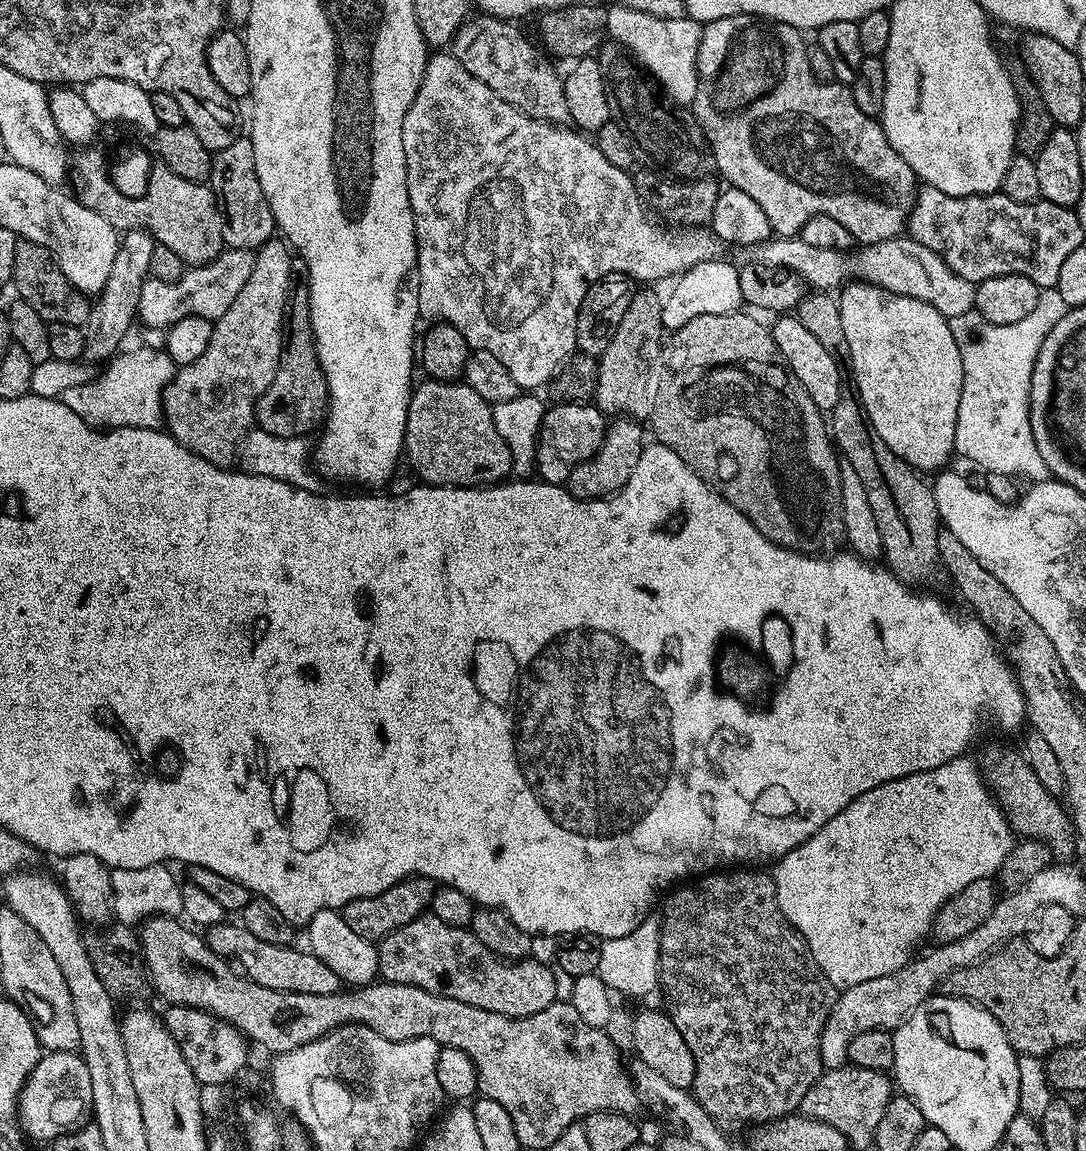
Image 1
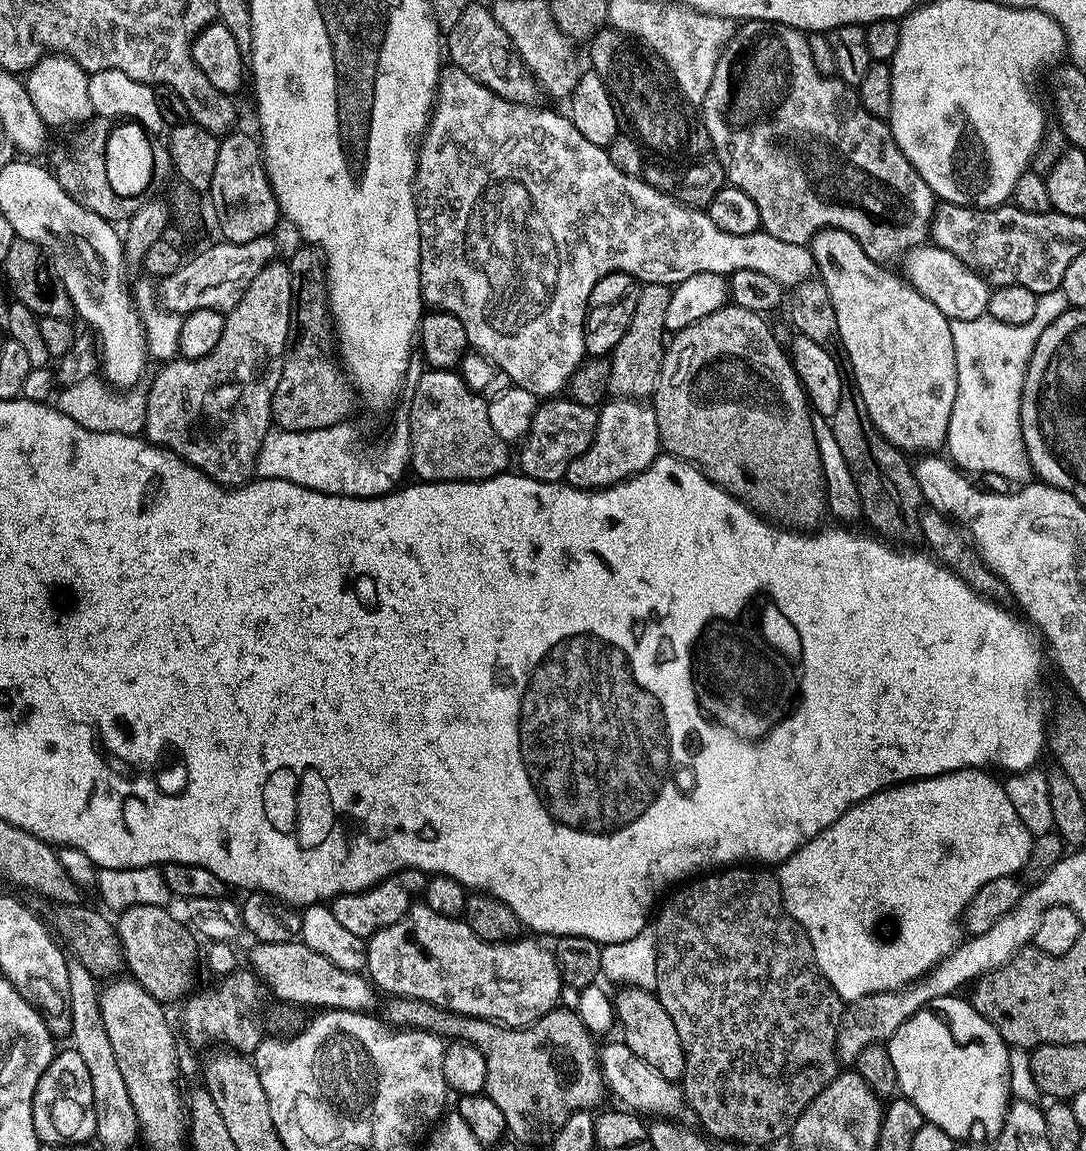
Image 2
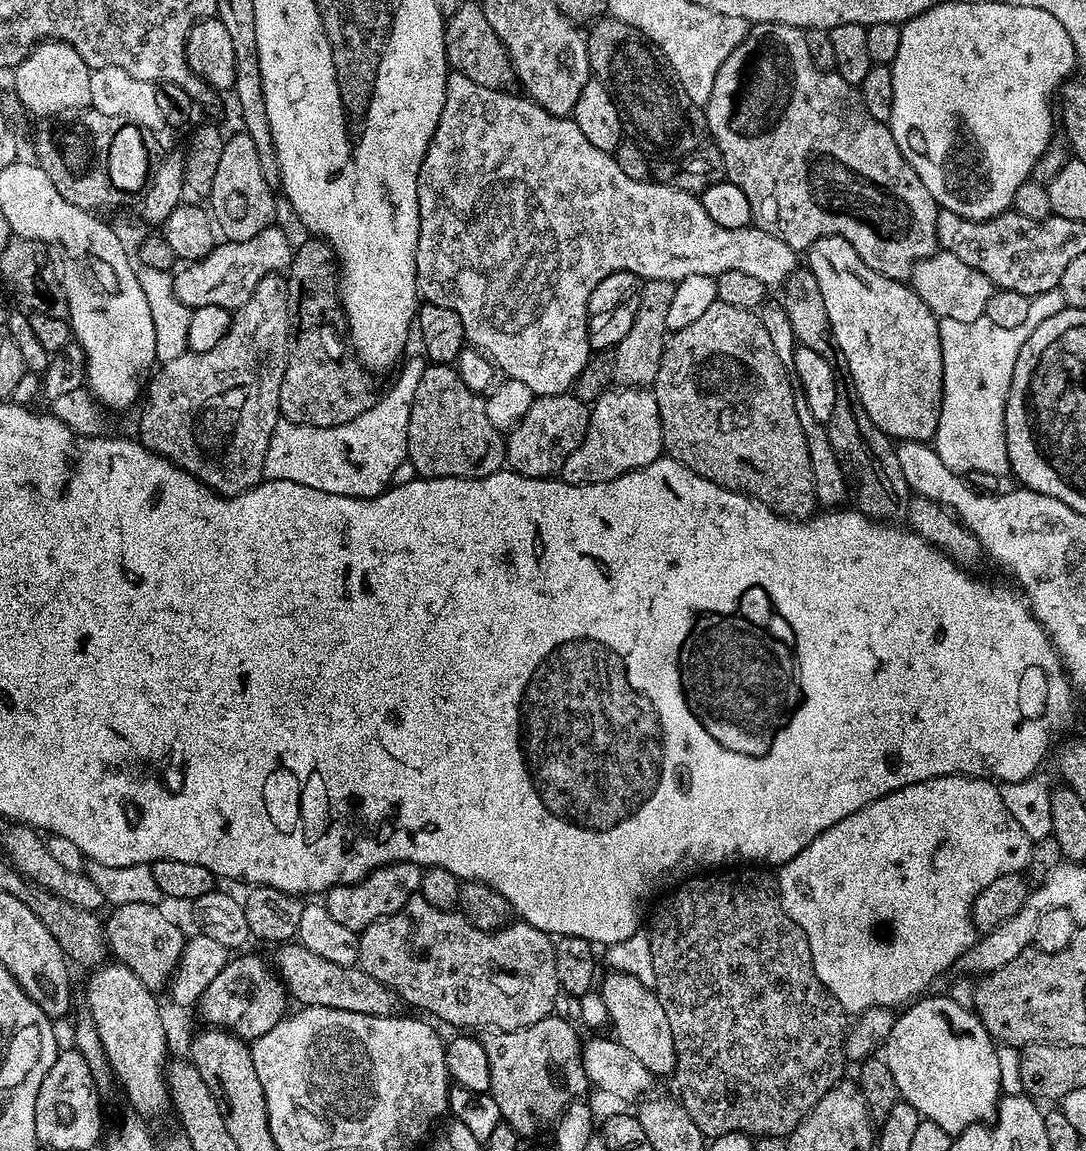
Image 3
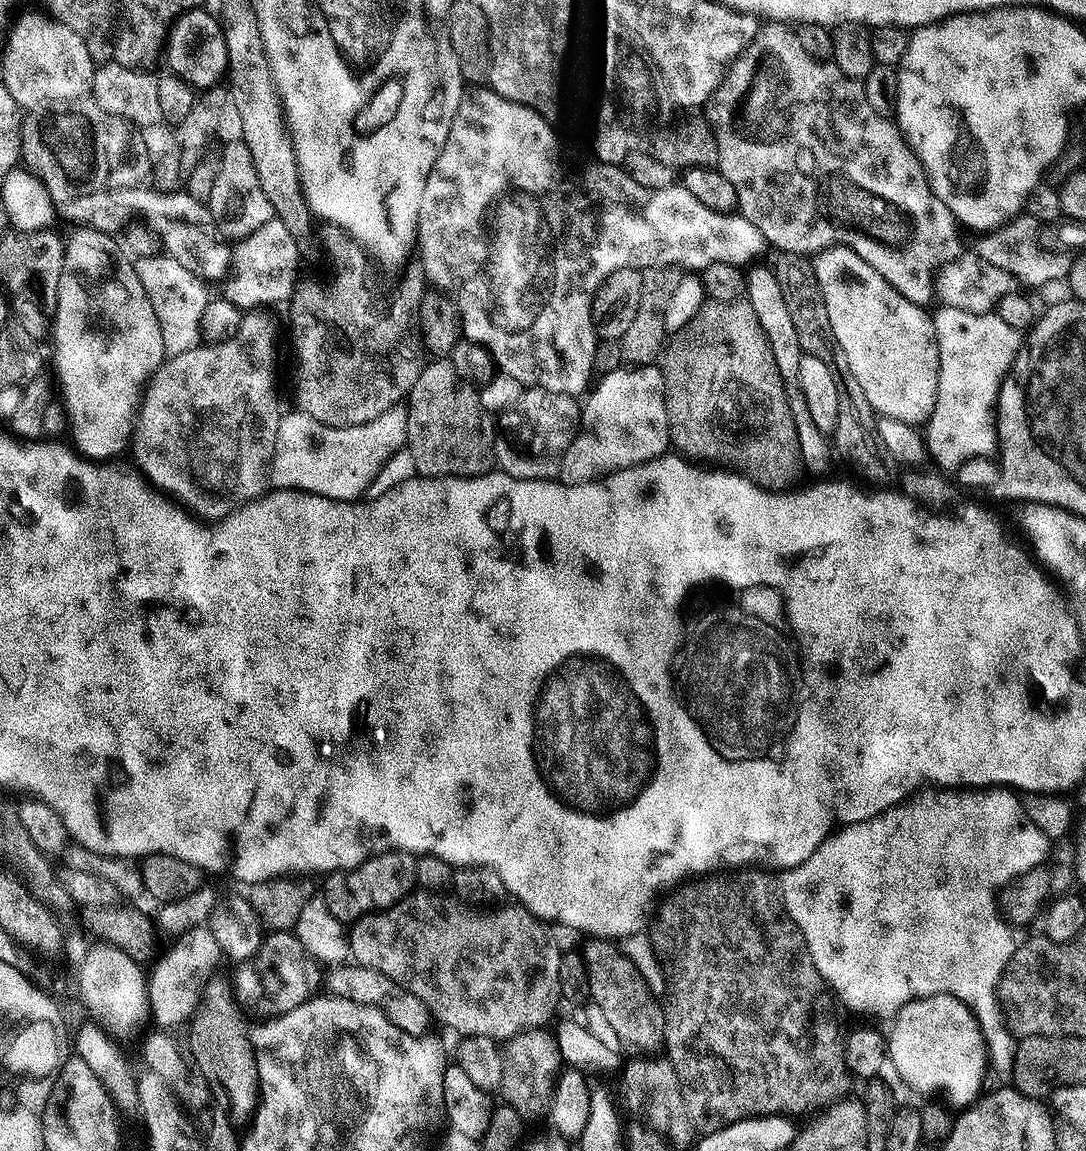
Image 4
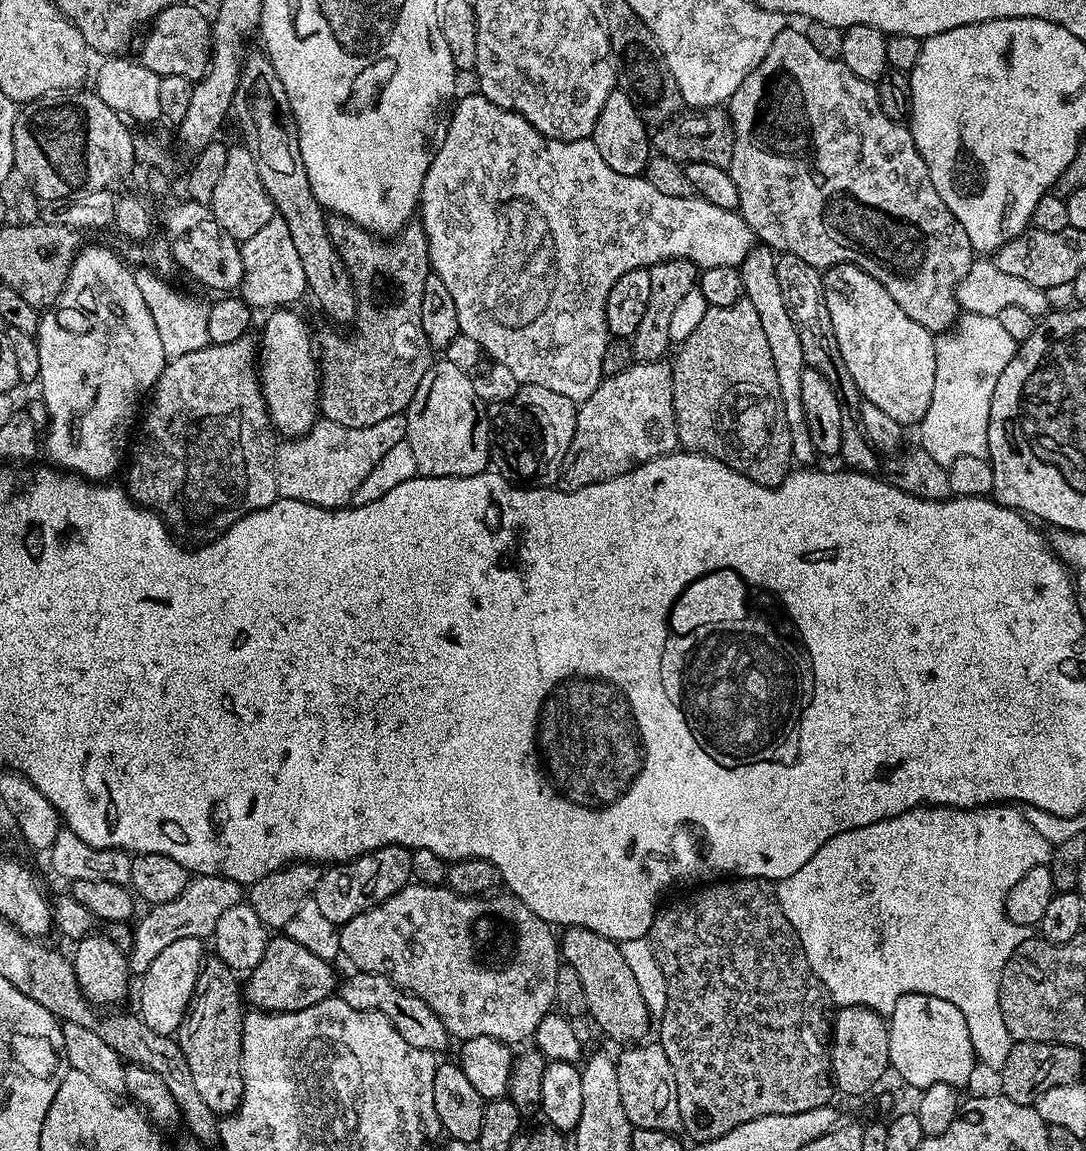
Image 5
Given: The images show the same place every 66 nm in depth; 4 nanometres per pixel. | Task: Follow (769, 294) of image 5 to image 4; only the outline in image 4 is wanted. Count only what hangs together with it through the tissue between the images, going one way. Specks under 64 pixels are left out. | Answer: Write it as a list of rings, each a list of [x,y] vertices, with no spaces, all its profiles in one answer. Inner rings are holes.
[[[760,266],[749,267],[746,272],[746,299],[750,306],[754,306],[754,314],[758,314],[758,326],[762,326],[762,330],[770,342],[770,350],[778,362],[778,374],[782,374],[782,378],[784,379],[784,389],[786,390],[786,396],[790,402],[790,412],[794,414],[794,422],[798,430],[800,463],[803,471],[807,473],[807,475],[809,472],[812,478],[824,478],[831,473],[828,471],[832,468],[832,460],[834,461],[834,448],[825,432],[818,430],[818,426],[814,426],[814,422],[810,422],[810,409],[806,407],[806,398],[802,398],[802,390],[798,382],[798,362],[805,354],[802,350],[802,346],[798,342],[798,334],[794,330],[794,322],[790,319],[790,309],[786,306],[786,298],[782,298],[782,286],[778,286],[778,278],[776,277],[775,271],[773,271],[771,267],[756,267]]]

